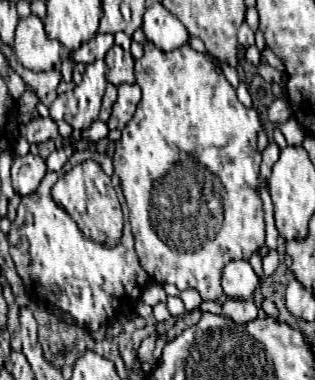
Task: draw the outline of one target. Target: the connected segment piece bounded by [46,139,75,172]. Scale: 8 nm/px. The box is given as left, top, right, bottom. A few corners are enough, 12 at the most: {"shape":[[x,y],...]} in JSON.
{"shape":[[75,139],[63,140],[46,159],[48,171],[58,172],[73,154]]}

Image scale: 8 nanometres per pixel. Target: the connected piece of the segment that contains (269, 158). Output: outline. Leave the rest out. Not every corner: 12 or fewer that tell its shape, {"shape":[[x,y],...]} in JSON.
{"shape":[[275,140],[263,150],[261,176],[267,180],[271,168],[279,158],[279,146]]}

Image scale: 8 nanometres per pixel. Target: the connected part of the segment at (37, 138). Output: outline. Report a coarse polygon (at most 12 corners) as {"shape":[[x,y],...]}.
{"shape":[[33,118],[21,126],[31,144],[55,140],[53,118]]}

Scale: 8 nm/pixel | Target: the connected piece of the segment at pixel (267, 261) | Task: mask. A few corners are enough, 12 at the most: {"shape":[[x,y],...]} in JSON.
{"shape":[[276,250],[269,251],[262,259],[267,276],[275,272],[279,264]]}

